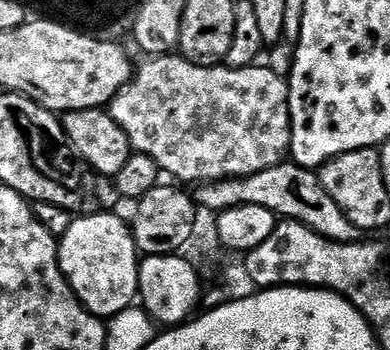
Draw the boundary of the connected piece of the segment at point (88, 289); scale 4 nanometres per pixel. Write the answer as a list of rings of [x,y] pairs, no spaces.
[[[111,212],[83,214],[72,219],[69,230],[58,241],[59,265],[75,296],[87,311],[100,318],[121,314],[121,310],[132,307],[139,295],[139,261],[141,253],[135,247],[135,239],[128,221]]]

